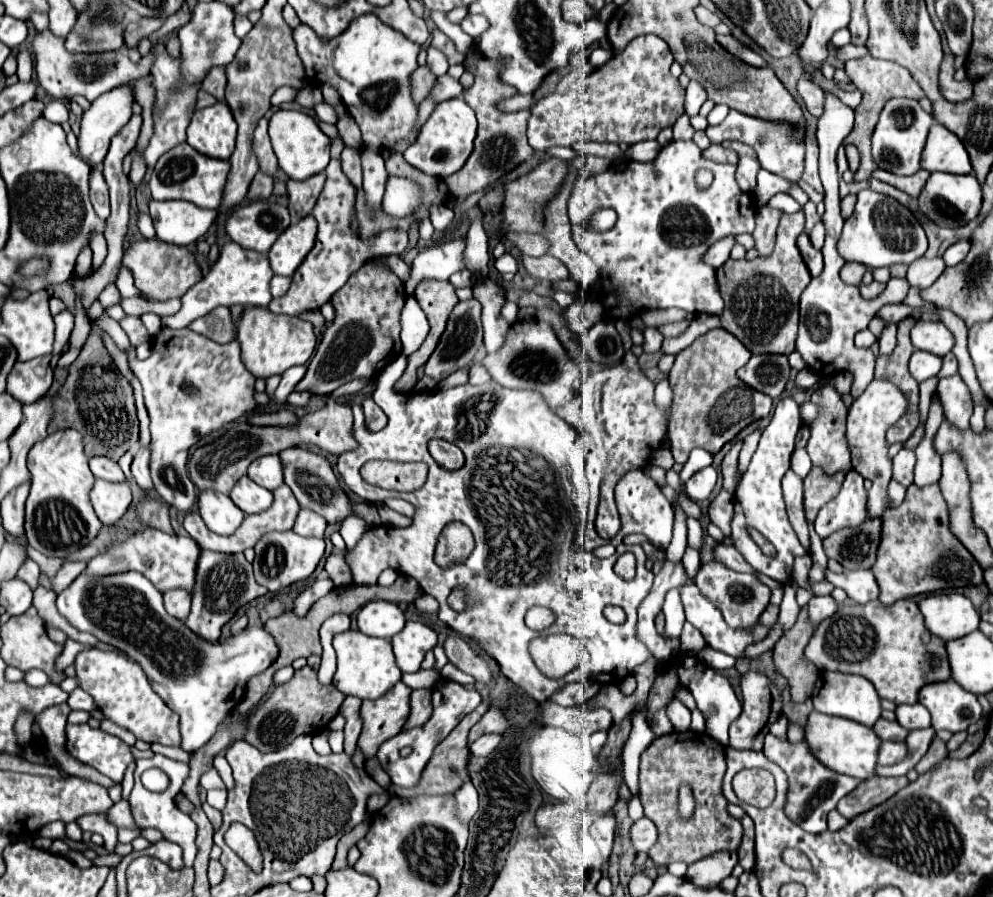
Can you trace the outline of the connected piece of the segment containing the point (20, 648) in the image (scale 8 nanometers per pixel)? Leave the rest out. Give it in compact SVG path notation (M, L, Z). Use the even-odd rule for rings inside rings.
M30 607L26 613L18 615L18 617L10 617L4 625L2 625L2 641L4 641L4 647L2 647L2 659L10 665L10 667L18 667L20 671L30 671L30 669L42 669L50 675L52 683L60 683L64 679L64 675L56 673L54 671L54 659L60 655L62 651L62 645L54 643L48 635L46 635L46 629L44 629L44 623L42 619L38 617L36 609Z

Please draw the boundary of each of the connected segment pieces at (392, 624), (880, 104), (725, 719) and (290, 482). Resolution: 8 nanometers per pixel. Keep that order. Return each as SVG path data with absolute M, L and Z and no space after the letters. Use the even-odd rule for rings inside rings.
M370 601L358 611L358 629L366 635L392 639L406 625L406 617L396 603Z
M860 57L860 59L852 59L852 61L846 61L844 65L844 71L846 75L850 77L850 81L860 89L862 93L862 103L856 107L856 123L854 123L854 129L852 133L846 137L844 143L852 143L858 147L860 155L862 155L862 163L860 163L860 171L856 173L856 179L862 181L862 179L870 179L872 171L878 167L876 161L872 159L872 133L874 133L874 127L878 123L878 115L880 111L884 109L886 101L890 101L892 97L914 97L914 93L922 93L920 85L914 81L914 77L910 75L908 69L904 69L902 65L896 65L892 61L884 61L884 59L874 59L874 57Z
M690 655L690 669L684 669L684 665L678 665L678 679L680 679L680 685L686 687L694 699L696 699L696 705L698 709L702 711L704 719L706 719L706 729L708 729L708 735L714 737L716 741L724 743L726 745L726 737L728 737L728 727L734 719L740 717L742 713L742 705L732 689L732 685L728 683L726 677L722 677L720 673L716 673L712 667L708 667L706 663L702 663L698 657L692 657Z
M302 447L285 449L279 454L279 457L283 466L284 482L290 489L296 489L298 491L298 495L300 495L298 497L298 503L300 503L300 507L310 509L310 511L316 511L328 523L344 521L348 515L358 513L368 523L368 527L380 527L382 525L376 505L372 505L372 503L352 505L348 501L346 493L338 485L338 479L336 479L334 471L332 471L332 465L328 463L326 457L322 457L318 453L312 453L312 451L308 451L308 449ZM298 475L300 475L300 479L298 479Z

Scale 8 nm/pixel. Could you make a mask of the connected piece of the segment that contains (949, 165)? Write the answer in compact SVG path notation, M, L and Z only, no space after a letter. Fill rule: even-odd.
M934 123L922 153L922 169L930 173L944 171L968 175L972 171L972 165L962 141L944 125Z

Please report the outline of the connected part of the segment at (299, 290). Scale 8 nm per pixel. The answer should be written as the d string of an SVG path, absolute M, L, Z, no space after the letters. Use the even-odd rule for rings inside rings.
M332 159L326 167L326 185L320 193L320 199L314 207L314 217L318 221L318 237L316 245L308 253L308 257L302 261L302 265L292 275L292 285L286 295L272 299L268 309L274 313L284 315L300 315L302 311L314 311L320 309L326 301L330 301L332 293L336 293L348 277L358 271L370 257L388 257L388 255L402 255L408 245L408 235L404 231L386 231L380 233L374 241L362 241L352 229L350 219L354 215L354 199L356 199L356 187L350 183L350 179L344 175L340 167L340 159Z

